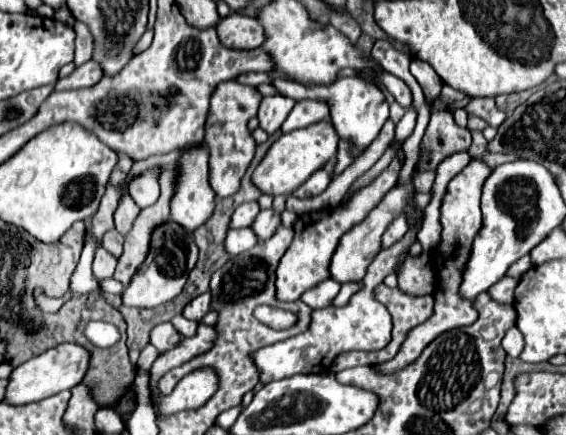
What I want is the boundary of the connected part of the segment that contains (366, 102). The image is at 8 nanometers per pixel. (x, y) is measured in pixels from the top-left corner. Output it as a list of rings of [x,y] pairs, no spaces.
[[[359,73],[349,75],[349,77],[341,77],[333,85],[329,85],[325,89],[305,89],[303,85],[299,87],[295,81],[289,81],[289,79],[283,79],[283,77],[275,77],[271,81],[271,85],[279,93],[289,95],[295,101],[303,101],[303,99],[327,101],[331,105],[331,121],[333,121],[339,137],[345,137],[345,139],[355,141],[355,147],[357,147],[359,153],[365,151],[371,145],[371,141],[381,131],[381,125],[389,119],[389,105],[387,105],[385,95],[381,93],[381,89],[375,83],[365,81]]]

